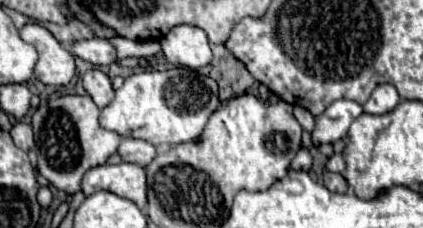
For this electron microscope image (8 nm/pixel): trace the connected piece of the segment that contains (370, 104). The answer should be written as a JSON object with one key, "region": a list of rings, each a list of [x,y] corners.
{"region":[[[378,84],[370,96],[370,100],[364,104],[364,112],[368,114],[386,114],[396,108],[400,102],[400,96],[392,84]]]}

